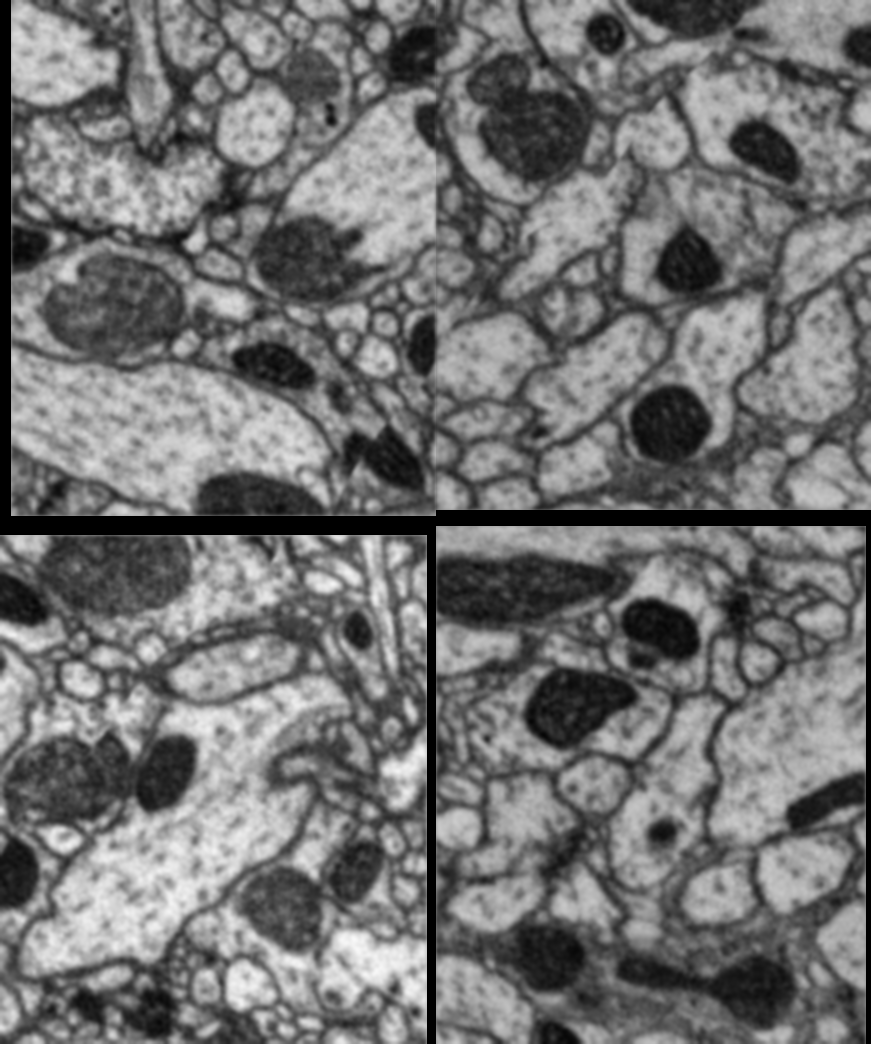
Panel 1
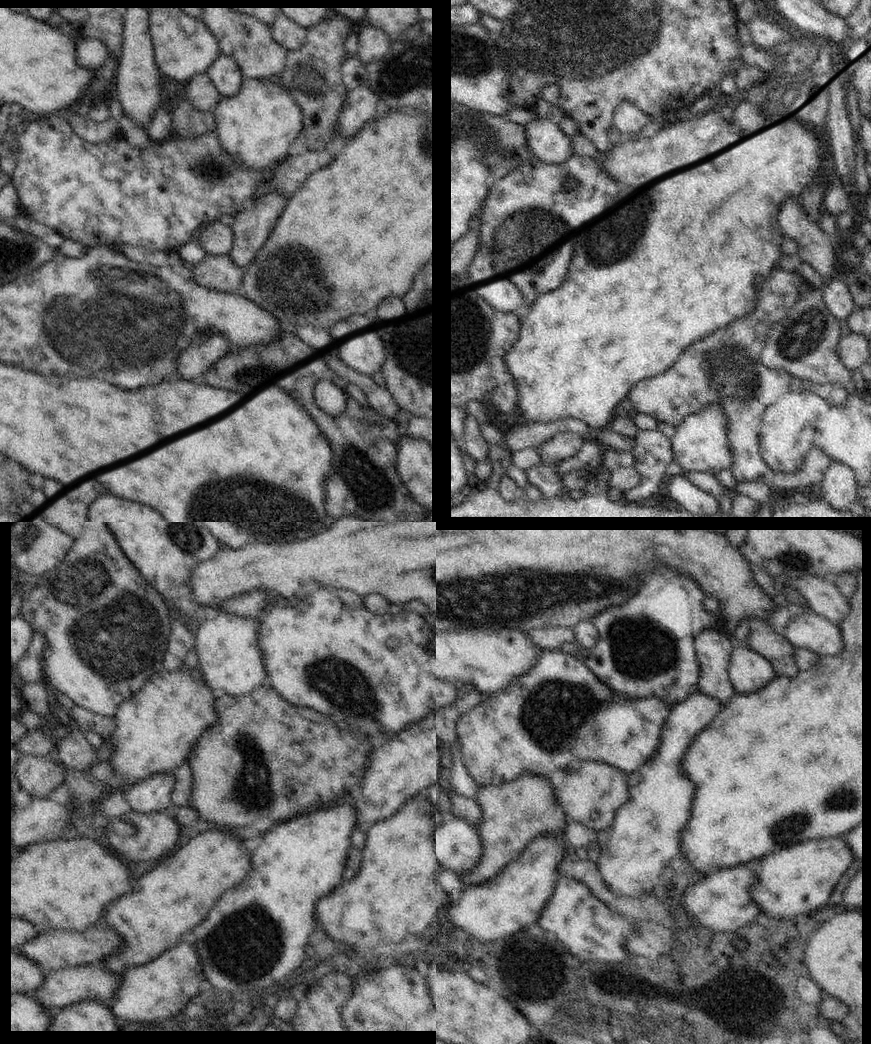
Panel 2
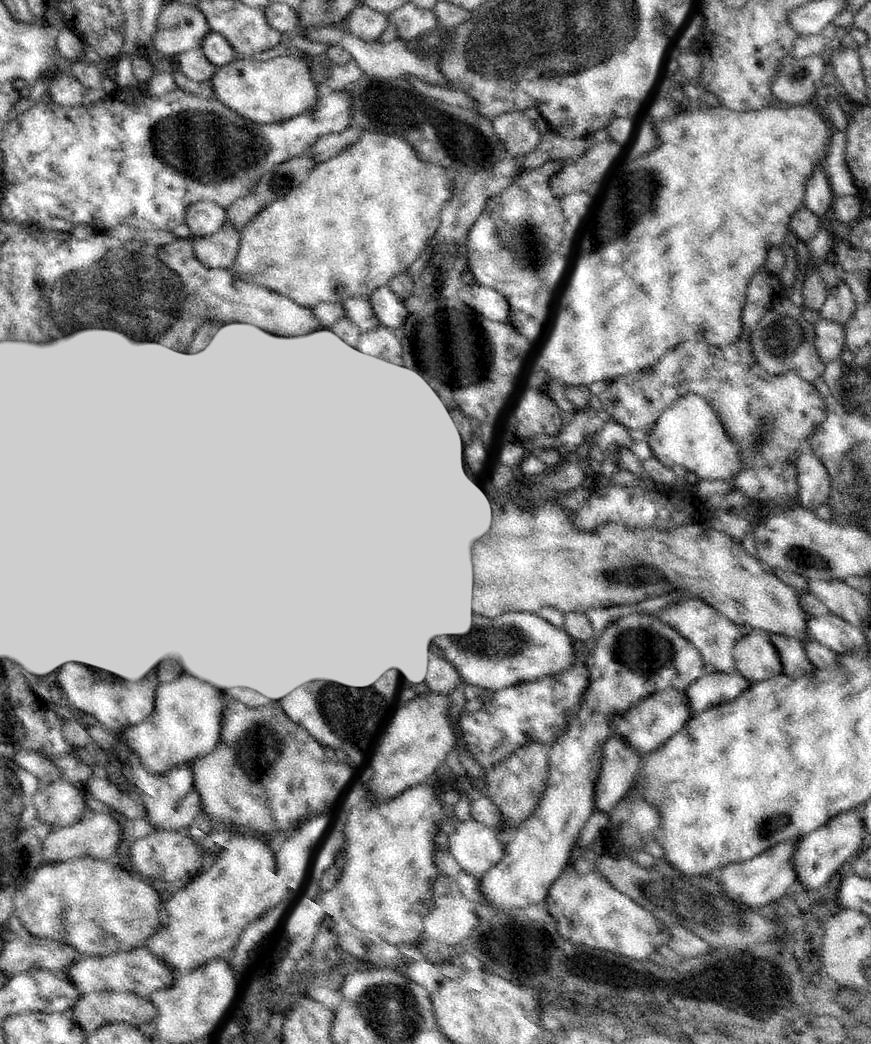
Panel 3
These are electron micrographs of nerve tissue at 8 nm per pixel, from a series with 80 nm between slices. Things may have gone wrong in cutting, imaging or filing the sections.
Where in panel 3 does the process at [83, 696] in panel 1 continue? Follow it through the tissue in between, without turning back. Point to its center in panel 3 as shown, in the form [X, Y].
[518, 132]

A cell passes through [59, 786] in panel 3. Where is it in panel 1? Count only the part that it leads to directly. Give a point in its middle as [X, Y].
[455, 269]

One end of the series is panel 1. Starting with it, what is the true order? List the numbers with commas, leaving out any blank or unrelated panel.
1, 2, 3

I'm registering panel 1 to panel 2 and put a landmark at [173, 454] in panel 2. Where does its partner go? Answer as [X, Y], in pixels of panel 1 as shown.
[187, 461]

